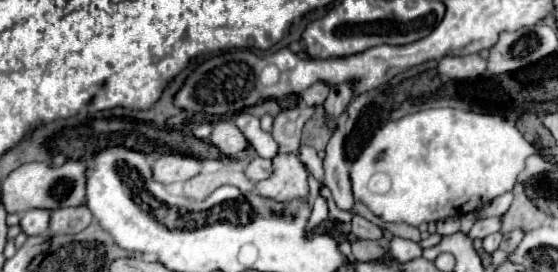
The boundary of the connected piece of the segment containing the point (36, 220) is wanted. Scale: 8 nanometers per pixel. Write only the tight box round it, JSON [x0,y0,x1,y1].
[20,210,50,236]

